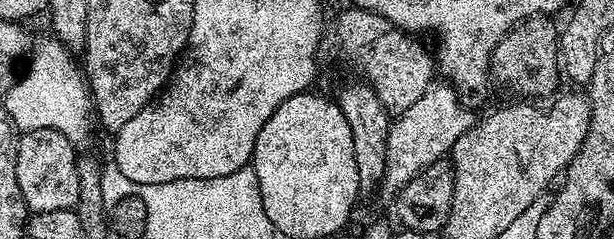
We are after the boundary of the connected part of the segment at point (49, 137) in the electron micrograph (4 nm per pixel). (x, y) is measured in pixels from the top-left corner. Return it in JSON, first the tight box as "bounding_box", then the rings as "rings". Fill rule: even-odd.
{"bounding_box":[16,129,80,213],"rings":[[[32,129],[21,132],[16,149],[16,181],[20,181],[20,193],[24,193],[24,201],[31,212],[52,213],[52,209],[77,208],[80,177],[75,144],[70,143],[68,137],[64,137],[64,133],[56,133],[56,129]]]}

